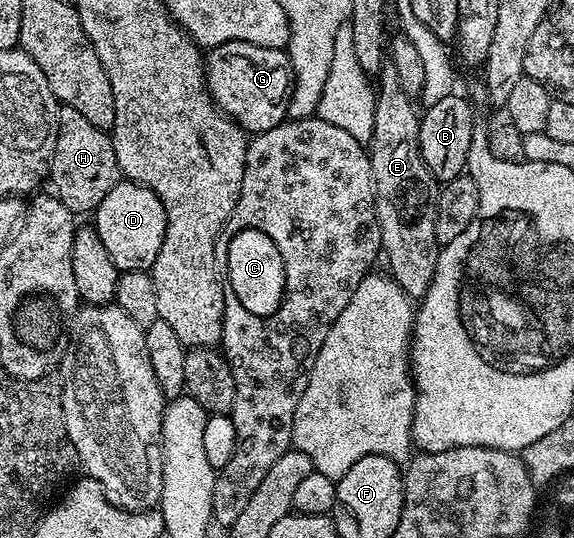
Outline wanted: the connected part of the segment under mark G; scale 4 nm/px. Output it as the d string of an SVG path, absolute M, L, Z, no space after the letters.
M250 42L217 44L206 56L206 87L213 104L235 120L245 133L259 134L283 124L288 116L288 96L292 92L292 62L283 48L254 46Z

